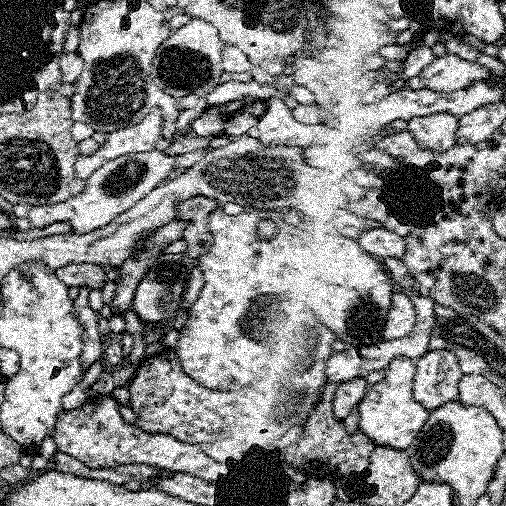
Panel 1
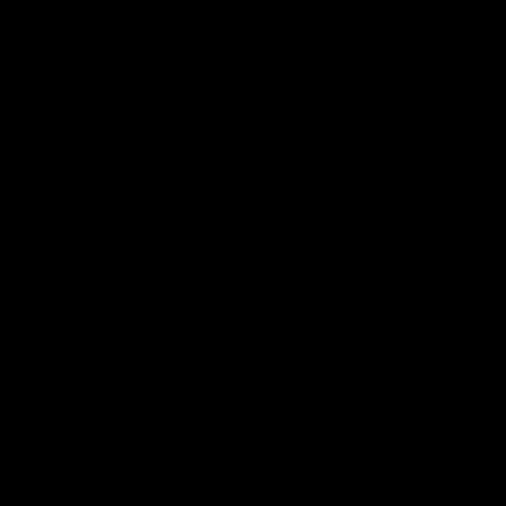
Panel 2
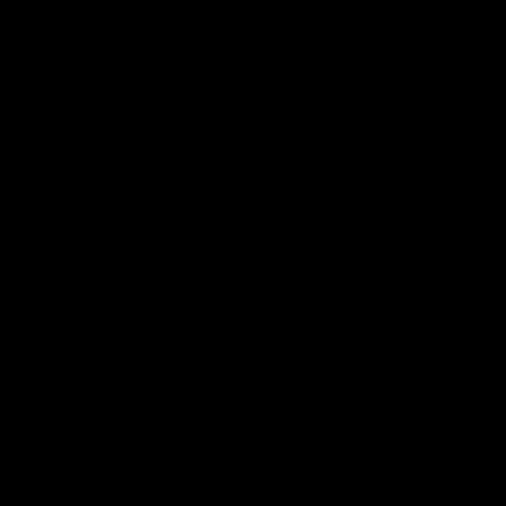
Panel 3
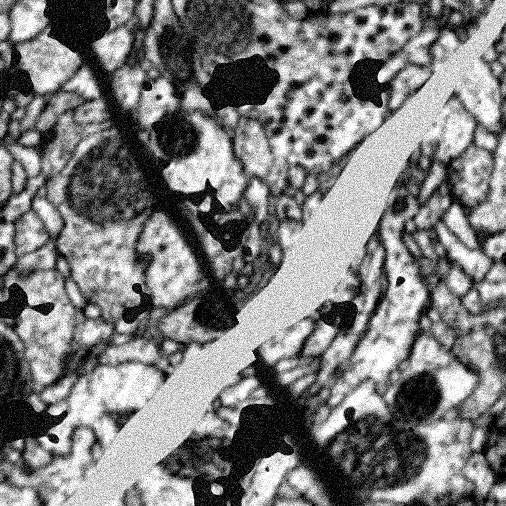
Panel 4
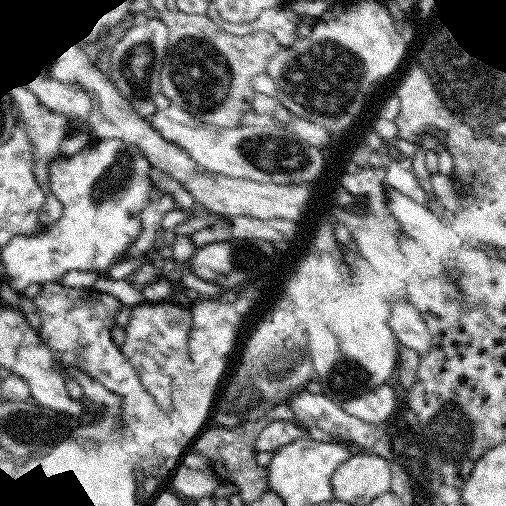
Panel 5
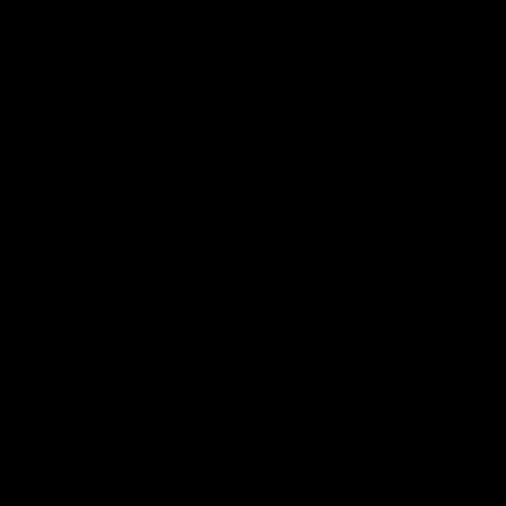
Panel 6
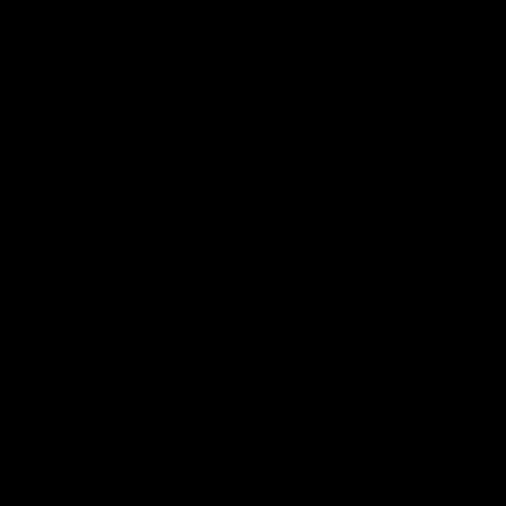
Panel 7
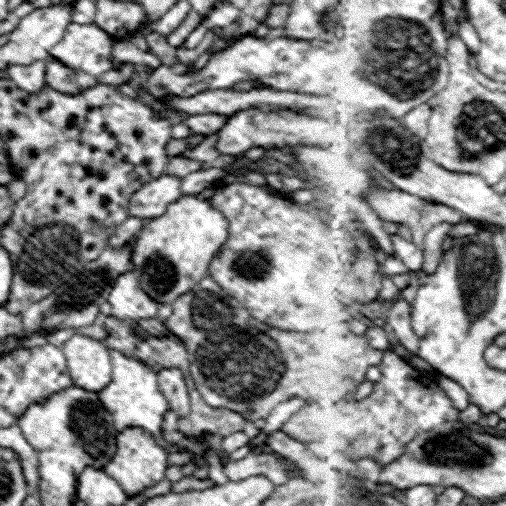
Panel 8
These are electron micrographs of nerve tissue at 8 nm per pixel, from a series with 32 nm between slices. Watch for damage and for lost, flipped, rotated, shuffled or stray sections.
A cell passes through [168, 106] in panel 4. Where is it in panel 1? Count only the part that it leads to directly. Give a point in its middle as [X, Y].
[403, 317]

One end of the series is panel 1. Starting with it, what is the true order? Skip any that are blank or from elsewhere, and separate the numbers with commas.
1, 5, 8, 4

